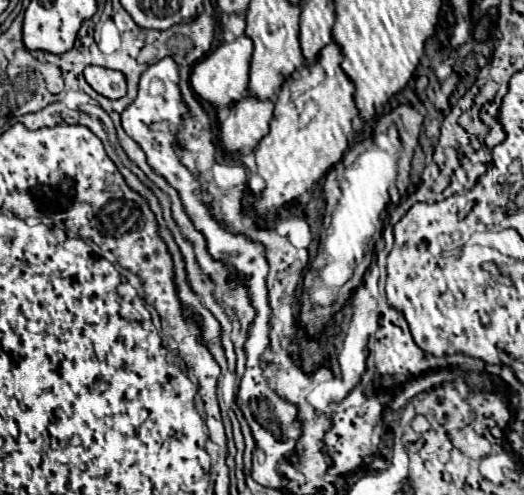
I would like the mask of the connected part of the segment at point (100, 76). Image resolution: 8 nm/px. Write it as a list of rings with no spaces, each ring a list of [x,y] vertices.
[[[88,65],[84,69],[84,77],[86,77],[86,83],[102,97],[120,99],[126,95],[126,79],[120,71]]]

